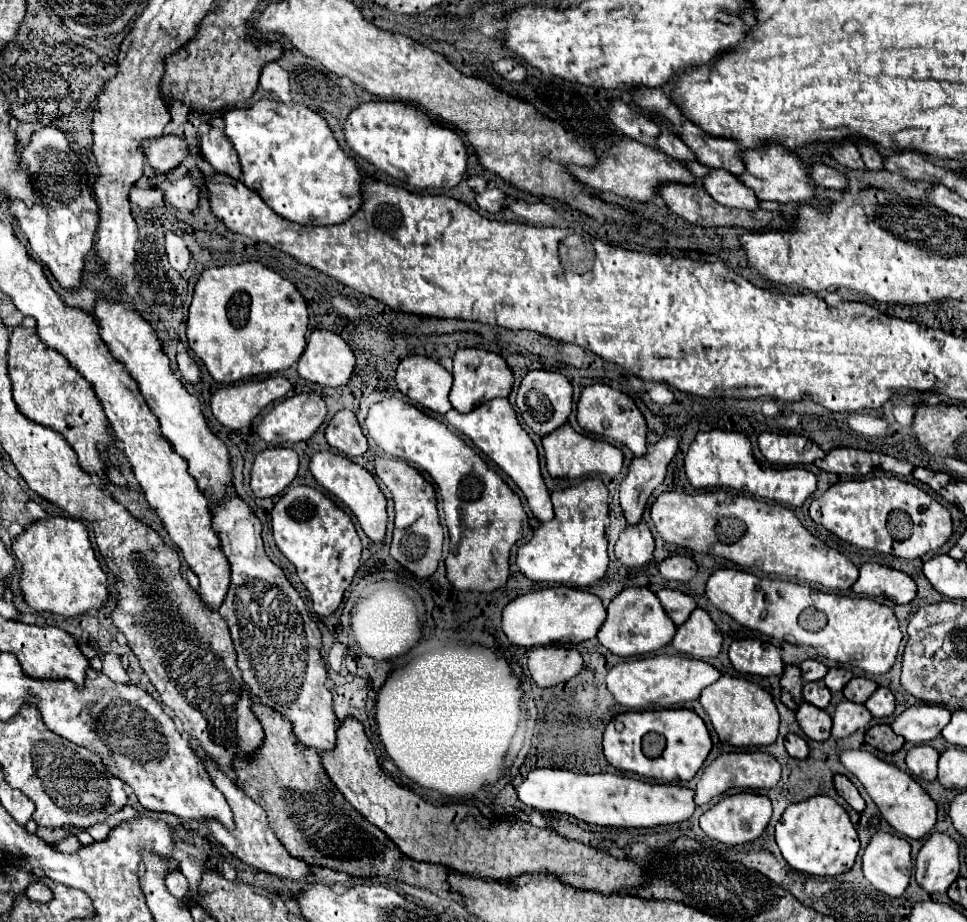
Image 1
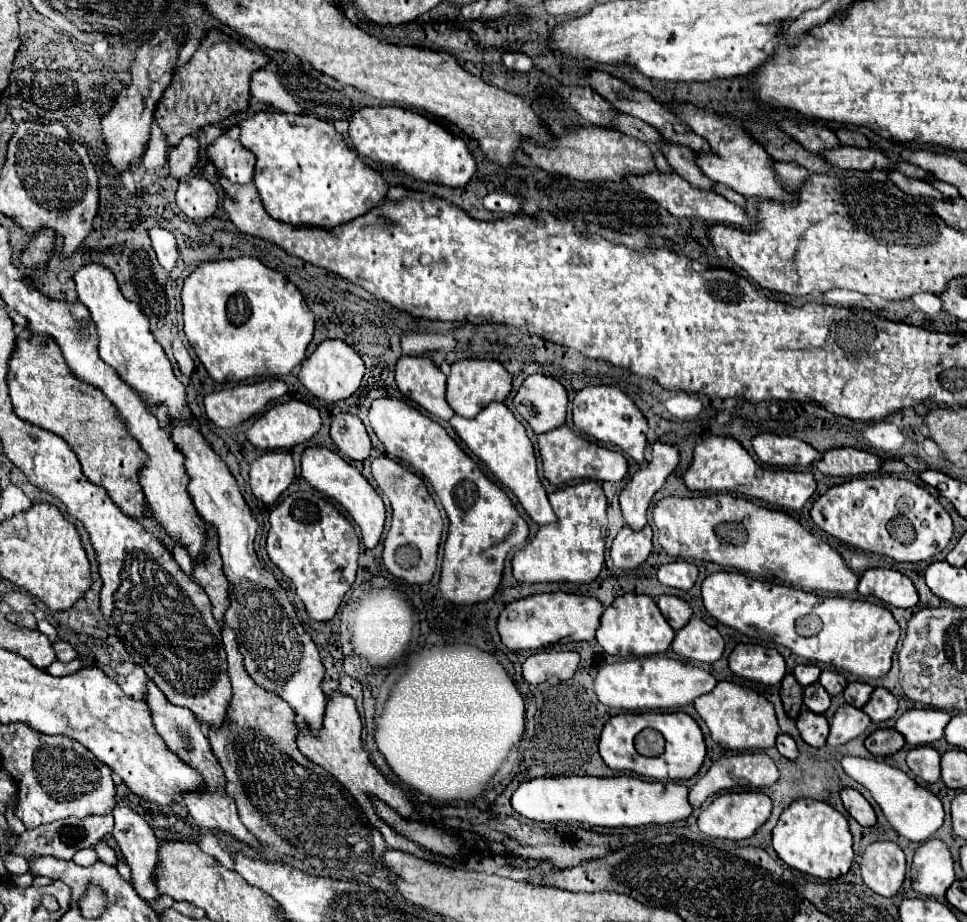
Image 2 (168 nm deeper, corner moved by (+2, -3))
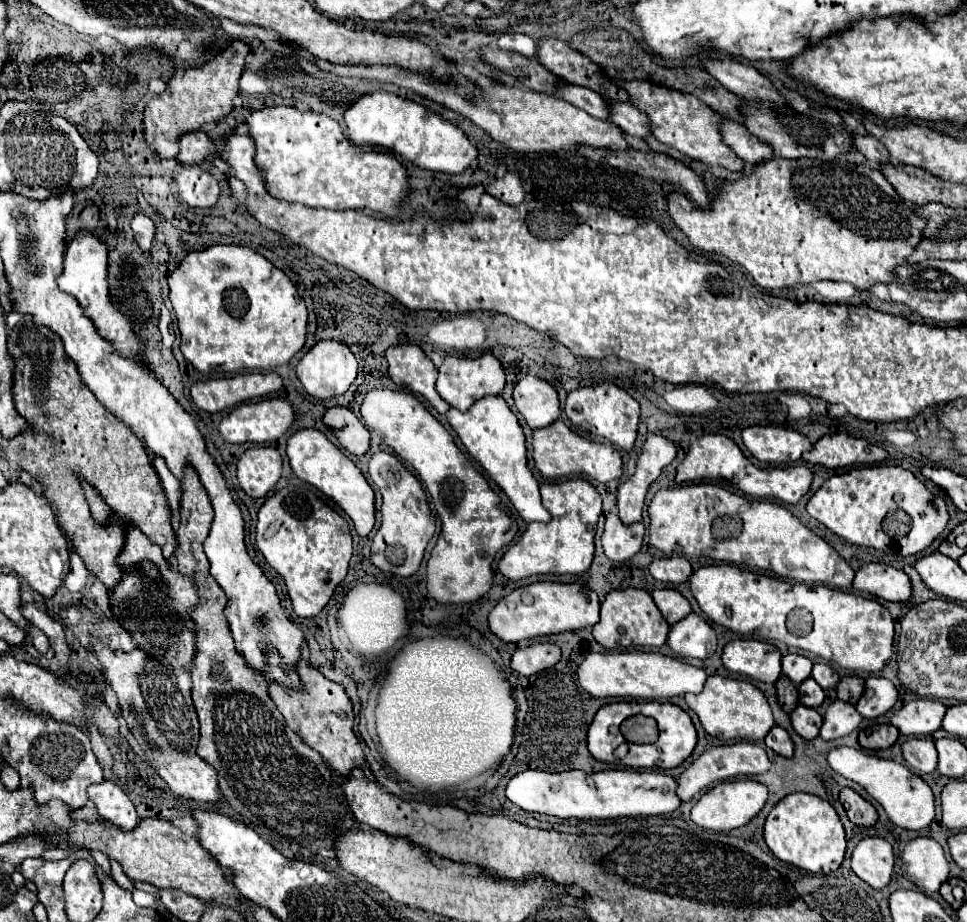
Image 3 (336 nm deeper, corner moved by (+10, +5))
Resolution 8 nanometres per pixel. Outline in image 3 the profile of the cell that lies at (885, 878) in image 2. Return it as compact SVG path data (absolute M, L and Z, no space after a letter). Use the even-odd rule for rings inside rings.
M864 837L852 851L852 871L874 889L890 883L894 851L886 839Z

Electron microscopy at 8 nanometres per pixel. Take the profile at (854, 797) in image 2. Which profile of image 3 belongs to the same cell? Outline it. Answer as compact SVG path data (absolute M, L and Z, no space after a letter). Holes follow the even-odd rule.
M844 787L840 791L840 803L844 805L846 813L848 813L848 819L856 825L862 825L862 827L870 827L876 823L878 819L878 813L876 809L866 801L862 799L854 789L848 789Z

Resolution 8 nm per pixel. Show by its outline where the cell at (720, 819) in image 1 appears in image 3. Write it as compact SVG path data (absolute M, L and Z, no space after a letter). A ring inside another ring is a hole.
M742 779L742 781L728 781L728 783L720 783L714 789L706 791L696 805L692 807L692 821L698 827L704 829L712 829L712 831L730 831L736 827L746 825L752 817L756 817L760 813L760 809L764 807L768 797L768 789L762 783L756 783L752 779Z

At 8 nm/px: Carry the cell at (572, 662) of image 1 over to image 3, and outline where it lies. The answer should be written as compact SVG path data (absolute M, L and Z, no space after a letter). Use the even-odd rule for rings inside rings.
M532 643L512 655L512 669L524 677L550 669L560 661L560 647L552 643Z

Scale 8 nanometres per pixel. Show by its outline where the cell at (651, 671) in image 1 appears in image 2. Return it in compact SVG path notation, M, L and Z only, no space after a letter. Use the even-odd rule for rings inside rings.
M642 657L604 665L594 679L594 693L598 695L598 701L606 707L626 711L650 711L692 703L696 697L710 693L714 685L716 679L700 667L692 667L668 657Z

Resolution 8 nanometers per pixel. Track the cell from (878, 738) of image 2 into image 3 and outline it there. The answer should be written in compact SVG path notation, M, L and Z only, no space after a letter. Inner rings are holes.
M888 723L862 729L858 735L858 741L864 749L886 749L894 745L896 739L898 739L898 729Z

